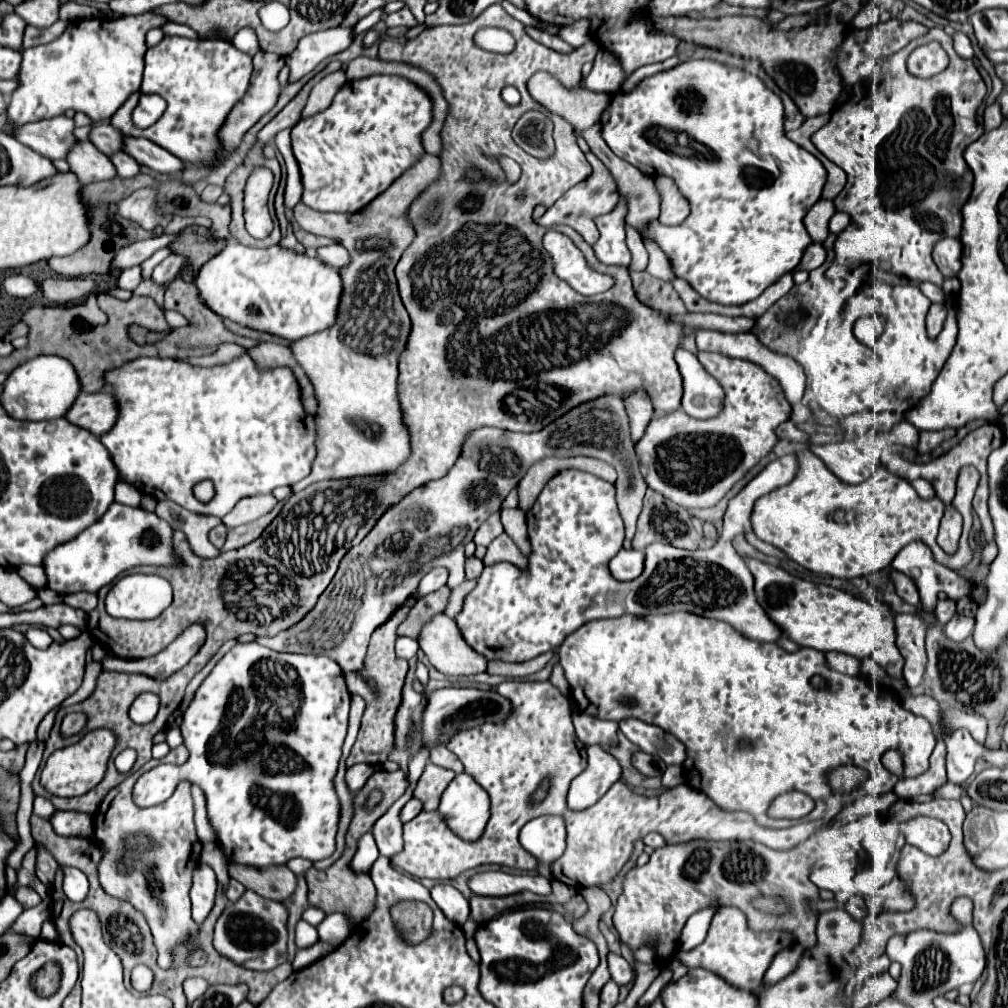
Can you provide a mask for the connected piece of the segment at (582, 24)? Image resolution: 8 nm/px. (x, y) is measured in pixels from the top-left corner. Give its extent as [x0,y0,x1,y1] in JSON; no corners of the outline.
[560,18,590,48]

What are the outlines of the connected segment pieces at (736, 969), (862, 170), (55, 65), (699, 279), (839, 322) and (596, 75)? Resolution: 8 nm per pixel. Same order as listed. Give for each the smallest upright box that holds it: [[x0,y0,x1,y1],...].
[[678,906,796,992],[812,28,986,286],[8,14,164,124],[600,60,826,306],[798,282,956,416],[584,50,626,94]]

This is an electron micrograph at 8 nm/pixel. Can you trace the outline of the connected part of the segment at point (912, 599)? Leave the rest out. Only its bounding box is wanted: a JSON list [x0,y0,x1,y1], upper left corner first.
[896,576,920,606]

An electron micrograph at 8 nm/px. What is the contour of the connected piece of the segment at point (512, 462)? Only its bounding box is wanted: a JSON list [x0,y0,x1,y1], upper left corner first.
[256,394,646,670]

